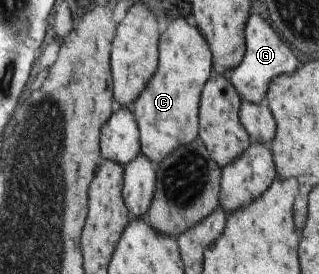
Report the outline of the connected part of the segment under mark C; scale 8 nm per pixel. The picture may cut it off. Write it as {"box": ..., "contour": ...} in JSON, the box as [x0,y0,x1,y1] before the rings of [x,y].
{"box":[131,20,212,164],"contour":[[[174,20],[159,33],[157,67],[144,92],[131,104],[139,132],[139,152],[158,164],[178,147],[197,137],[199,96],[204,83],[212,78],[212,61],[205,38],[184,20]]]}

